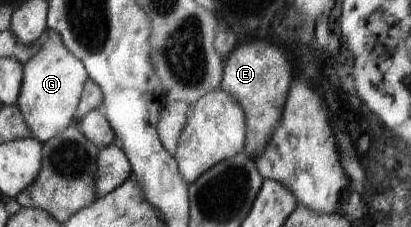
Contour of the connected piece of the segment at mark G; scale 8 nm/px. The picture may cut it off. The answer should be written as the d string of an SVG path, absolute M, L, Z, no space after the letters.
M48 29L34 44L37 45L37 54L24 64L21 95L16 104L33 137L43 144L76 123L75 111L89 75L82 62L66 49L58 32Z

